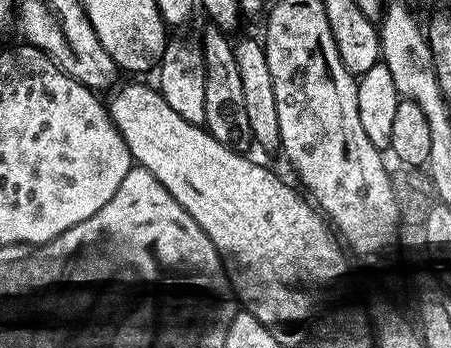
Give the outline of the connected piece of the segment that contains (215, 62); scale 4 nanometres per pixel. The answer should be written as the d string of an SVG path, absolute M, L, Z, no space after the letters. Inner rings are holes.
M208 24L206 28L207 30L203 33L203 41L201 40L203 58L205 59L205 119L203 125L207 132L213 135L213 139L217 139L217 143L230 145L236 151L247 151L247 148L252 148L253 142L249 131L249 118L245 111L245 98L241 88L241 75L237 68L234 44L232 38L227 38L230 36L224 30L212 24Z

